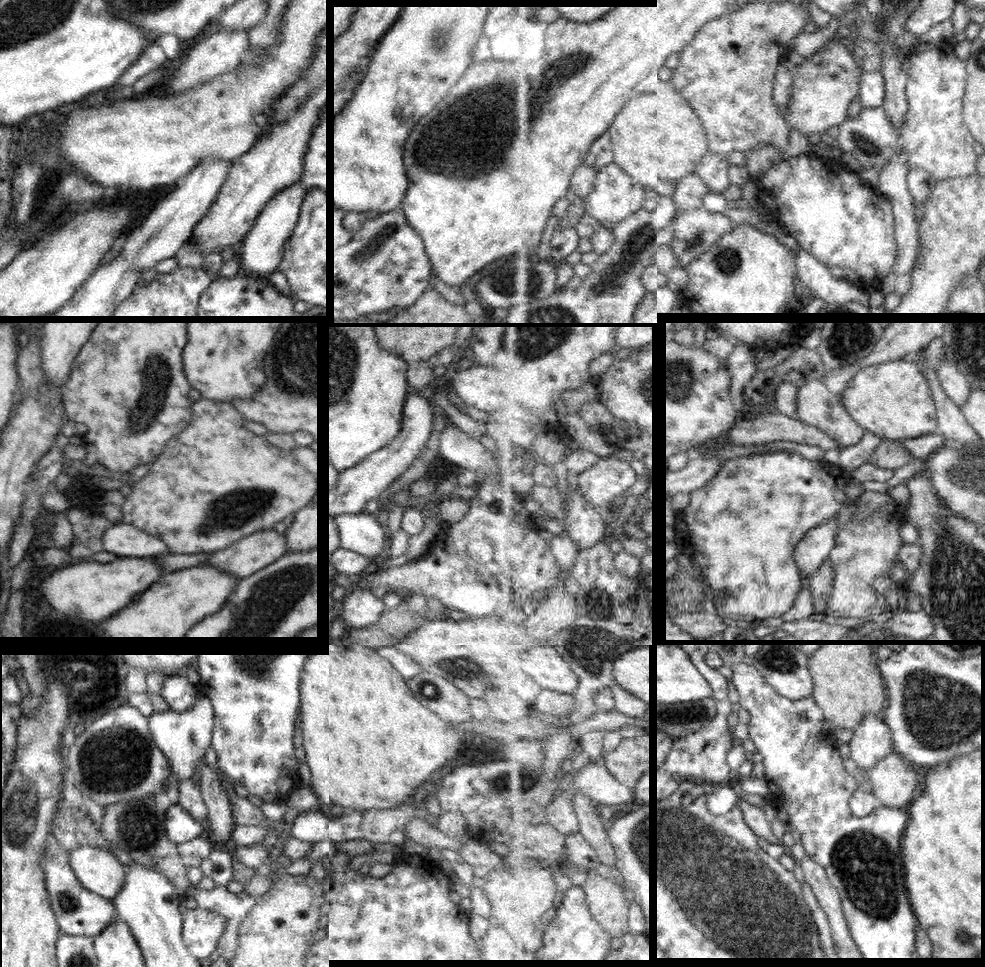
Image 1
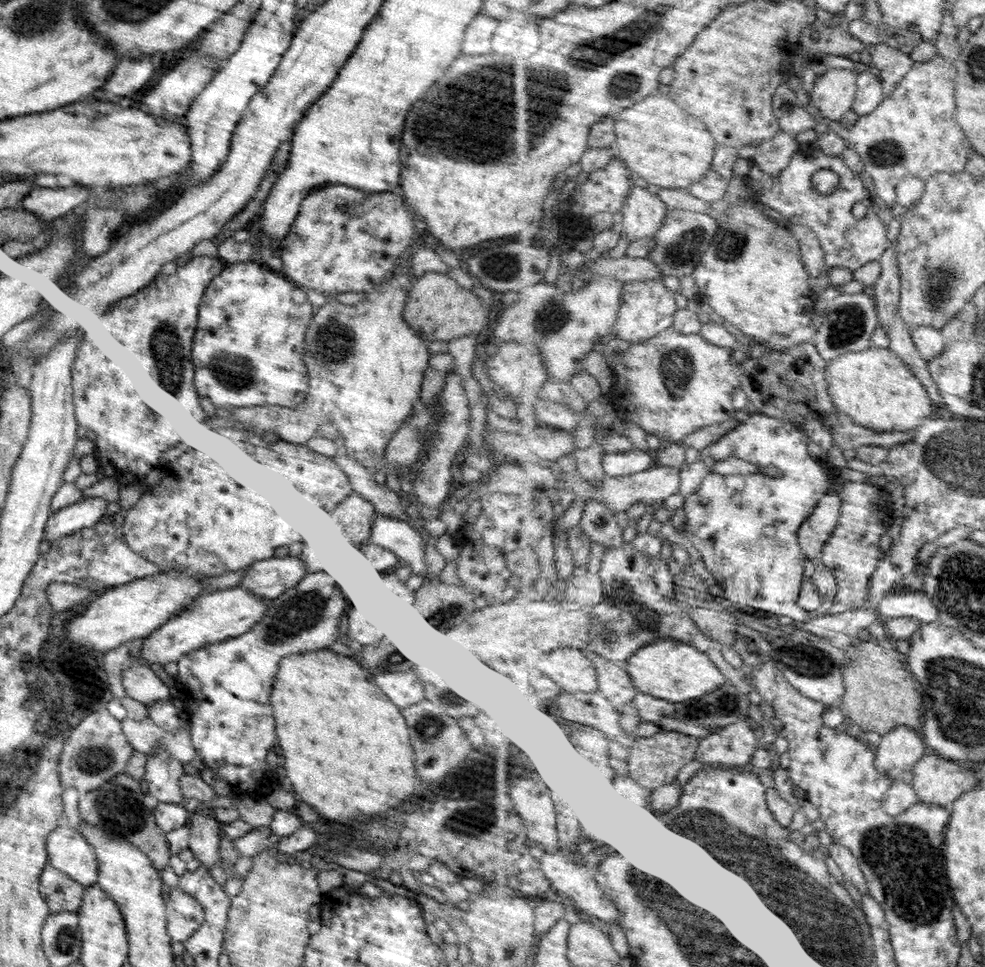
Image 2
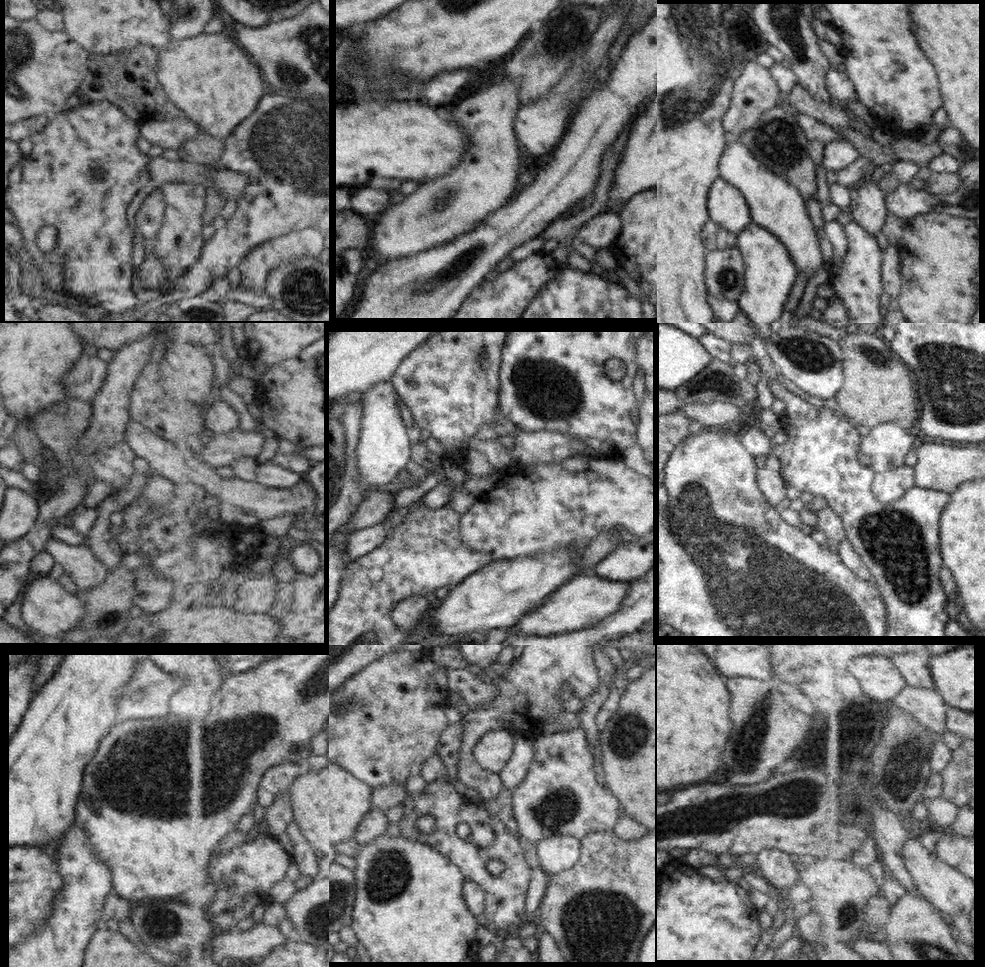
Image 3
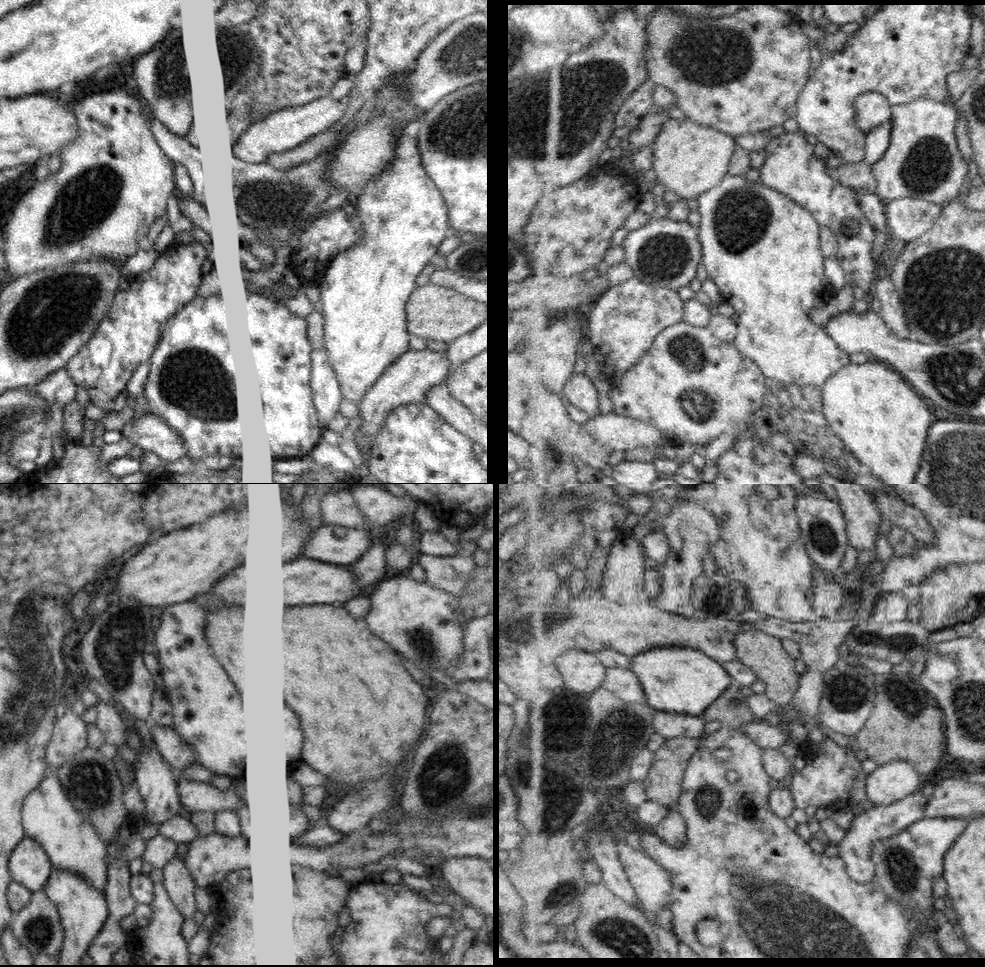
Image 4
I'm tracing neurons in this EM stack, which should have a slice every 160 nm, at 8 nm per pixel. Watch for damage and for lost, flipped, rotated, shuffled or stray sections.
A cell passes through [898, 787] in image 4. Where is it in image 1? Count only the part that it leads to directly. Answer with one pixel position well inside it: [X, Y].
[872, 742]

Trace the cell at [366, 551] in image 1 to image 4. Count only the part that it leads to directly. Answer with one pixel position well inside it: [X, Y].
[451, 574]

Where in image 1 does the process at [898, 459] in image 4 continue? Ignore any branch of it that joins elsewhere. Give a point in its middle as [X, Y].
[895, 400]

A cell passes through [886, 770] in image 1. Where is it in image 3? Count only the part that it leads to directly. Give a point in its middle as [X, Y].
[946, 468]

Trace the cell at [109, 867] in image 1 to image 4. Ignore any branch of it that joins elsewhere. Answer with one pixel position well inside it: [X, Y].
[28, 866]

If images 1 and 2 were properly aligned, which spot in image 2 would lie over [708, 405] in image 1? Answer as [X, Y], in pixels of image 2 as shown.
[709, 396]

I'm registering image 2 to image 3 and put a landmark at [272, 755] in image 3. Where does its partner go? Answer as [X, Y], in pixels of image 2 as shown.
[599, 93]

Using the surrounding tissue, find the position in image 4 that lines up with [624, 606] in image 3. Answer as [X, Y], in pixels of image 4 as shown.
[317, 598]

